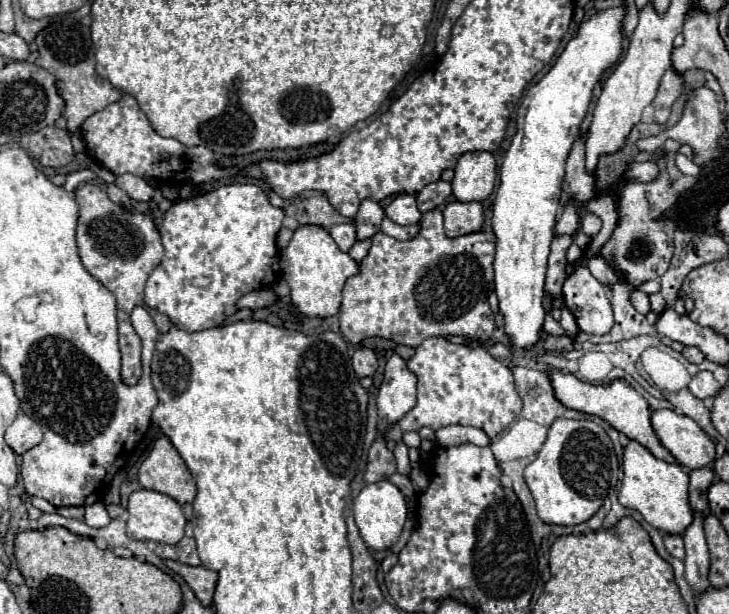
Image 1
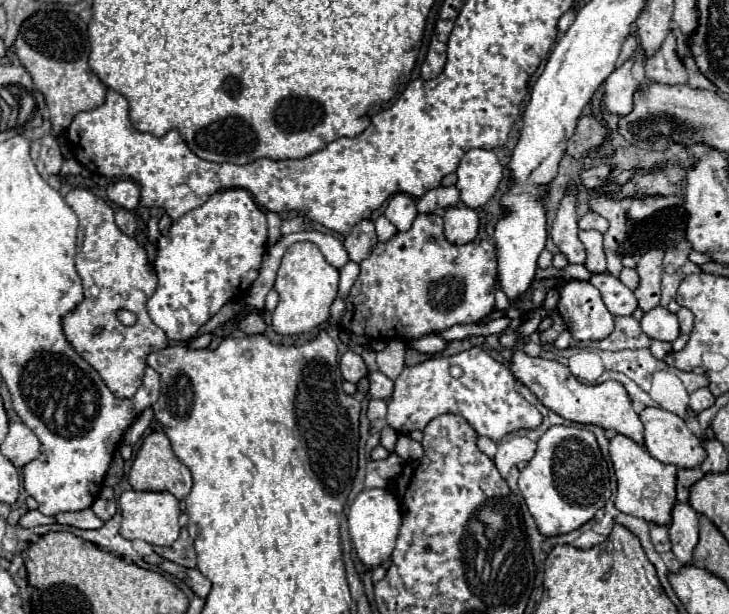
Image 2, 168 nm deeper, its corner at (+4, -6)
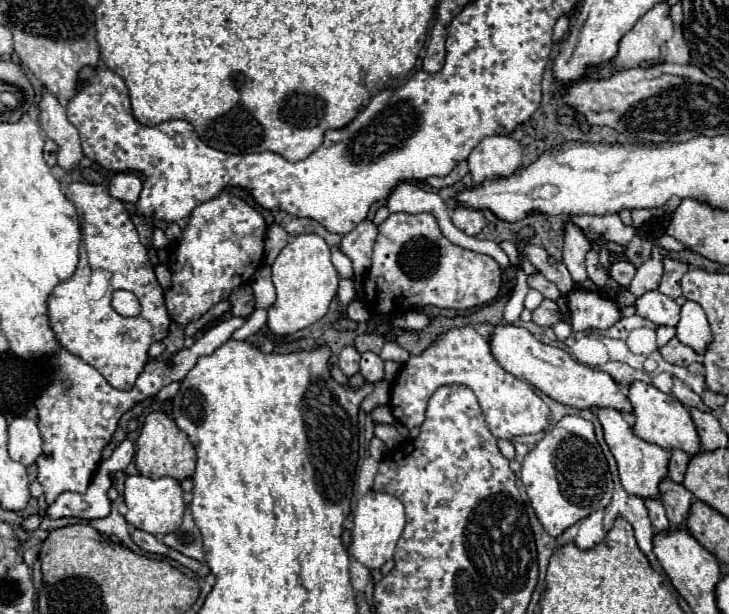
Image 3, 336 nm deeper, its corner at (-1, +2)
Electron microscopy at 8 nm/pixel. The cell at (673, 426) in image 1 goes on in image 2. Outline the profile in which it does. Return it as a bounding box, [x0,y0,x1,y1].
[640,407,706,469]

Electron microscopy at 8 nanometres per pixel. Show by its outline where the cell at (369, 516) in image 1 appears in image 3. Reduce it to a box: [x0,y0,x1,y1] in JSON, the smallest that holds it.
[349,491,405,569]

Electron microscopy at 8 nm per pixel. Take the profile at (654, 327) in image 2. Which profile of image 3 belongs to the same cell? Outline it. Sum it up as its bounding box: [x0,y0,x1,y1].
[635,291,681,327]

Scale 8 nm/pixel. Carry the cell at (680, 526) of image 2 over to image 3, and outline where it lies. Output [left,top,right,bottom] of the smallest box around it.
[659,479,693,529]

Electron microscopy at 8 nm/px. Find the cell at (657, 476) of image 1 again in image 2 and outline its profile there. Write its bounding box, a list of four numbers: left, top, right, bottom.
[610,435,676,525]

